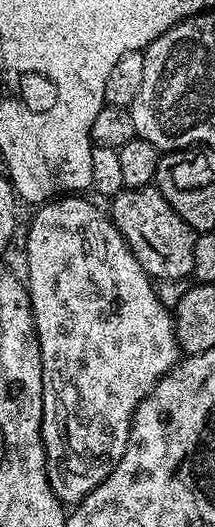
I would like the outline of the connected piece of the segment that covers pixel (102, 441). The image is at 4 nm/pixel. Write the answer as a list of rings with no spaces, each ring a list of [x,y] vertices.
[[[60,196],[52,201],[42,203],[39,210],[31,218],[31,227],[27,230],[27,278],[25,285],[27,295],[31,298],[31,311],[35,317],[35,334],[39,338],[41,348],[41,364],[43,365],[43,419],[41,420],[41,436],[47,457],[47,475],[49,484],[55,495],[64,504],[77,504],[97,484],[101,484],[113,472],[113,468],[121,460],[131,435],[131,421],[135,409],[147,399],[148,394],[168,372],[180,361],[181,351],[175,338],[175,319],[172,311],[163,306],[156,294],[152,279],[141,268],[141,264],[131,255],[127,243],[123,241],[114,222],[106,213],[103,214],[87,199],[87,196]]]

